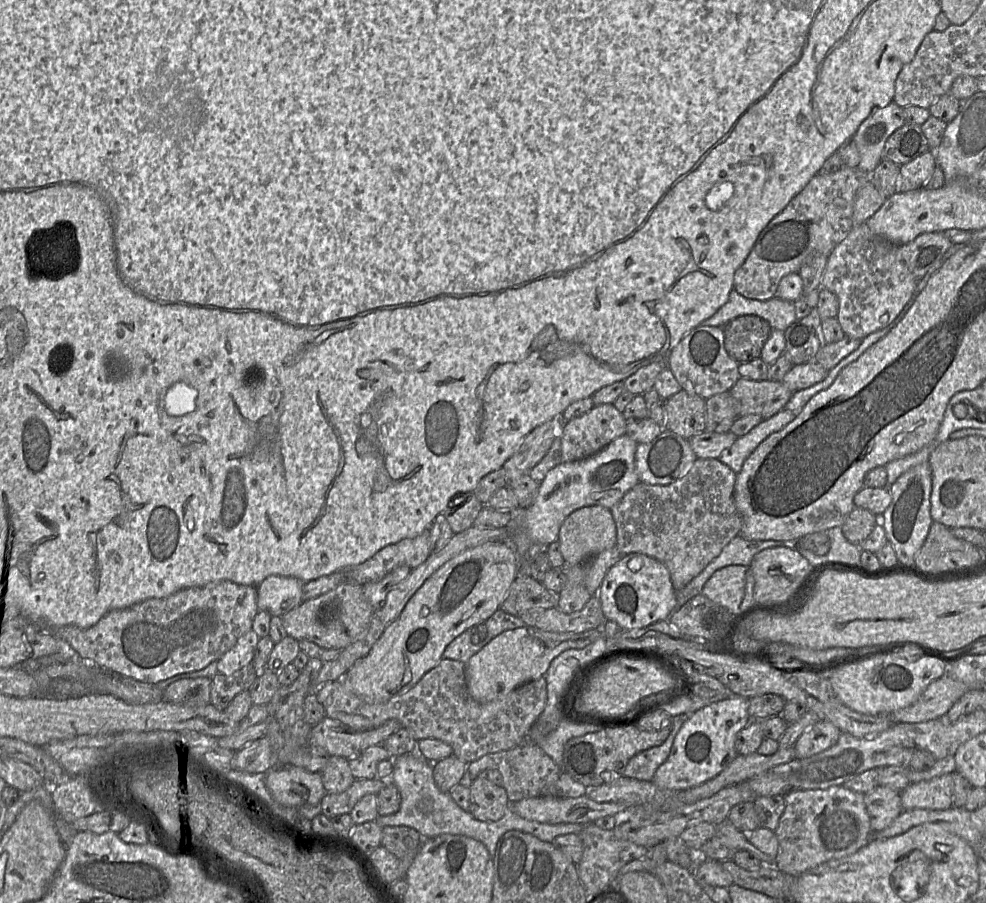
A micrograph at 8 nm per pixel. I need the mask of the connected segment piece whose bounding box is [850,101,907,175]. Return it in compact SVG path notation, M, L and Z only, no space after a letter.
M894 101L874 109L850 140L855 144L860 157L856 168L870 175L881 160L888 138L905 123L903 108Z

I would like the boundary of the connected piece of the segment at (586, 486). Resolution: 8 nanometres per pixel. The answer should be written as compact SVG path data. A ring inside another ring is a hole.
M622 435L614 439L607 447L596 455L573 462L561 462L552 468L539 485L538 493L533 503L523 509L519 508L514 514L520 513L520 529L535 542L548 546L558 541L559 530L564 520L575 510L592 505L600 505L611 509L636 484L640 483L635 469L635 452L638 443Z

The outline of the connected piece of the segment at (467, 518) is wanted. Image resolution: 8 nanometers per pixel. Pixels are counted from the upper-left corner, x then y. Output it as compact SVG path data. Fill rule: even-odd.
M460 493L450 500L447 509L442 514L456 534L473 525L482 507L475 493Z

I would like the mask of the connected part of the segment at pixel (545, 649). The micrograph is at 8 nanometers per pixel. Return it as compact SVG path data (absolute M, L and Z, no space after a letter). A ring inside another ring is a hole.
M604 624L579 633L549 632L531 626L504 631L465 664L468 692L480 704L506 696L525 683L544 677L551 662L562 652L572 648L584 648L598 638L605 637L605 633Z

